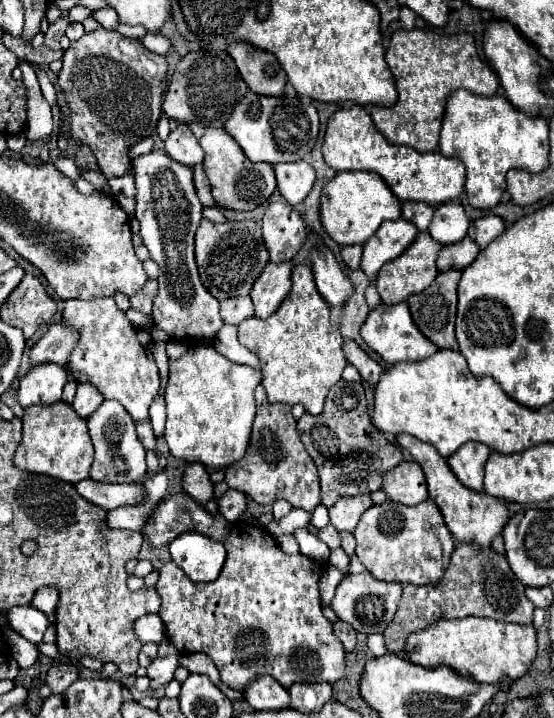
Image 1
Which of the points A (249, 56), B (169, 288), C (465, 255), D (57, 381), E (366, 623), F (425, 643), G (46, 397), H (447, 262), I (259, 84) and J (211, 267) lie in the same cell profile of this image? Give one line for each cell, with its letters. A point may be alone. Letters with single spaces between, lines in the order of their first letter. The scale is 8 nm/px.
A I
B
C H
D G
E
F
J

